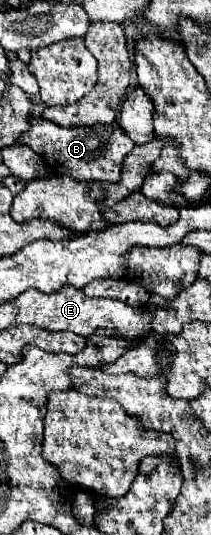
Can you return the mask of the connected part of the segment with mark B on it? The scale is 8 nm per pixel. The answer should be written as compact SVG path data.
M29 117L29 131L21 133L19 143L25 143L35 153L39 153L47 165L51 165L57 173L69 175L77 181L109 181L115 183L121 175L123 157L133 149L133 141L115 125L93 125L93 127L61 127L53 121L45 121L41 117Z

